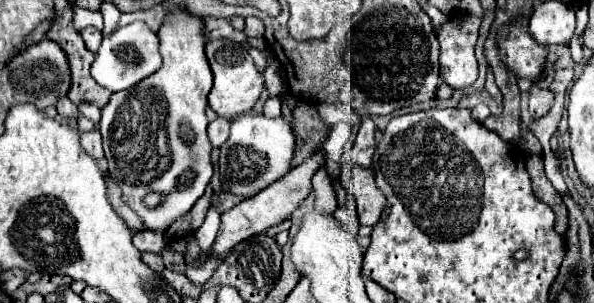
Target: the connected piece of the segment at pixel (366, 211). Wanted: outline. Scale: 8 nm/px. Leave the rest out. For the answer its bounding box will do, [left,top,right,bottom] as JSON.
[353,168,385,226]

